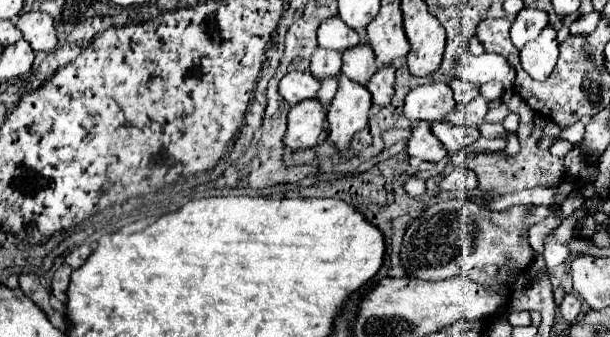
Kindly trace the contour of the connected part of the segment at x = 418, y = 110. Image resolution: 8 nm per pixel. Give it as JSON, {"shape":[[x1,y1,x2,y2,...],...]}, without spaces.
{"shape":[[445,83,419,85,405,97,405,117,411,123,417,123,417,119,425,119,429,123,445,121,445,115,453,111,453,107,453,91]]}

